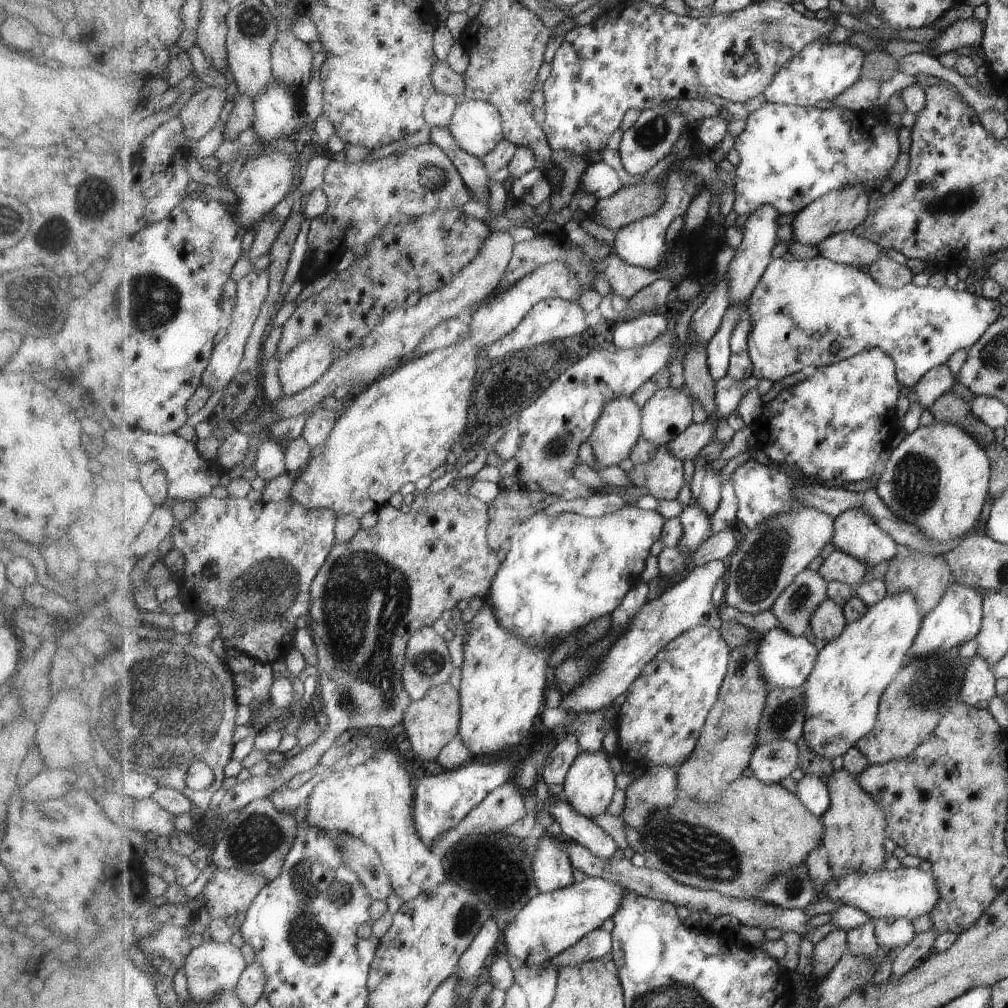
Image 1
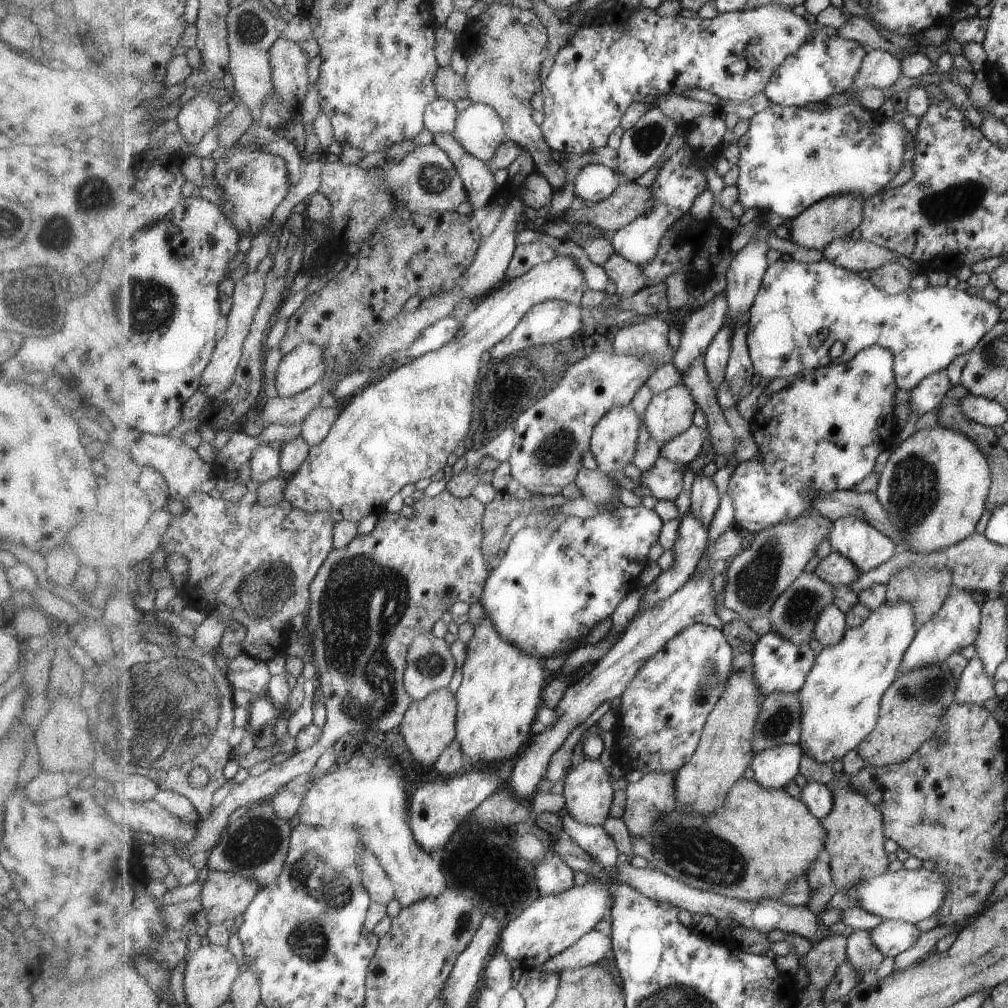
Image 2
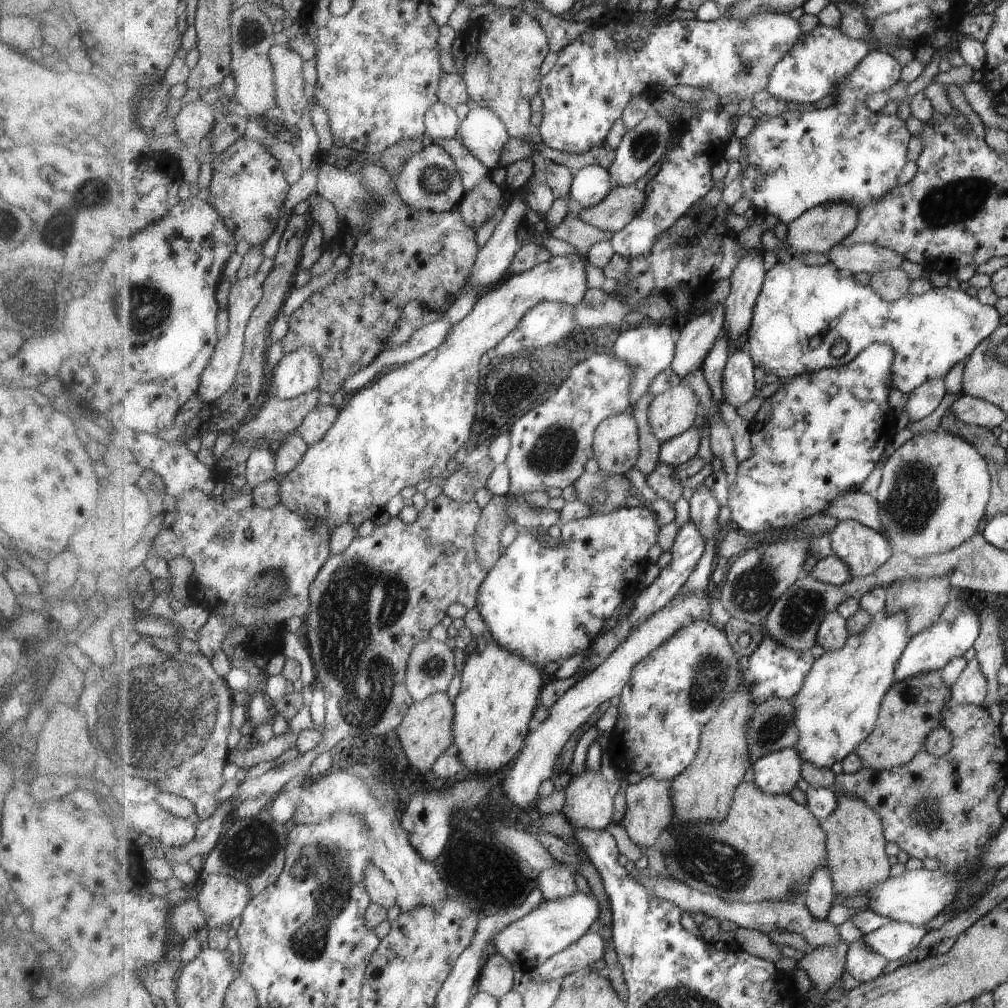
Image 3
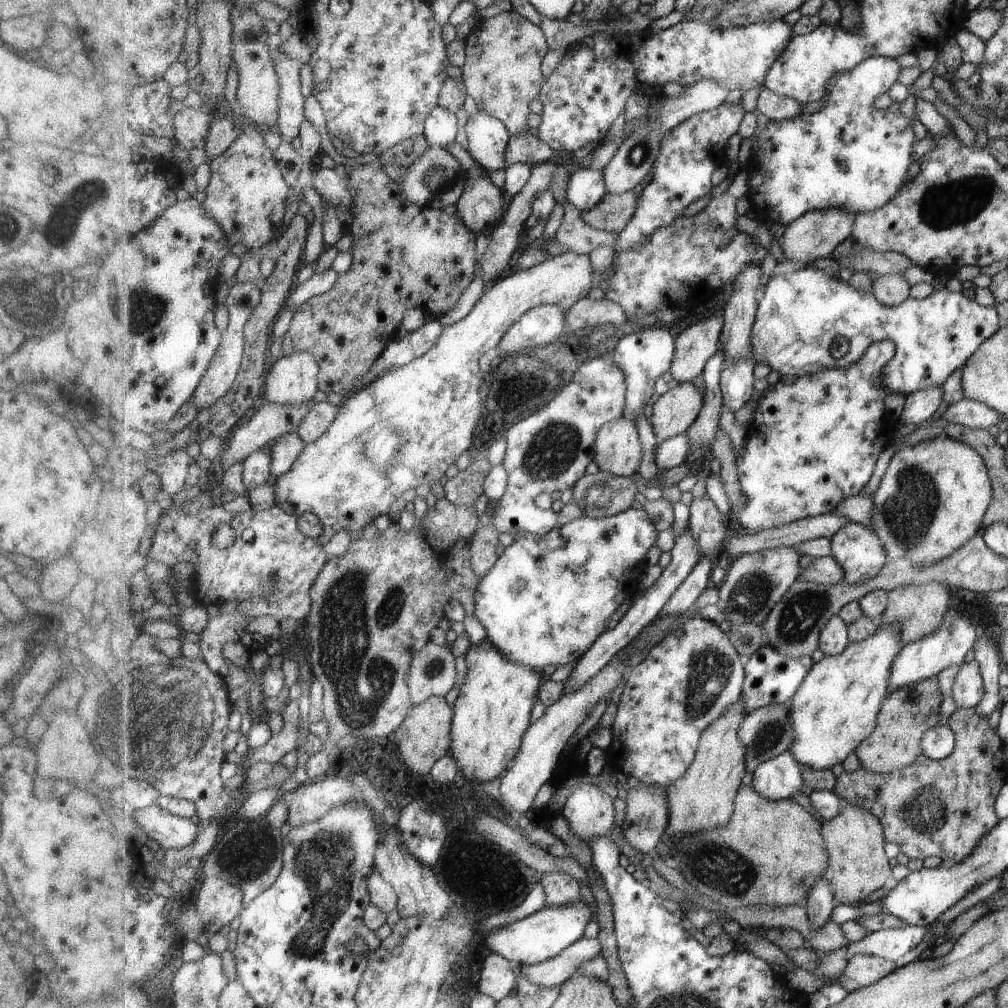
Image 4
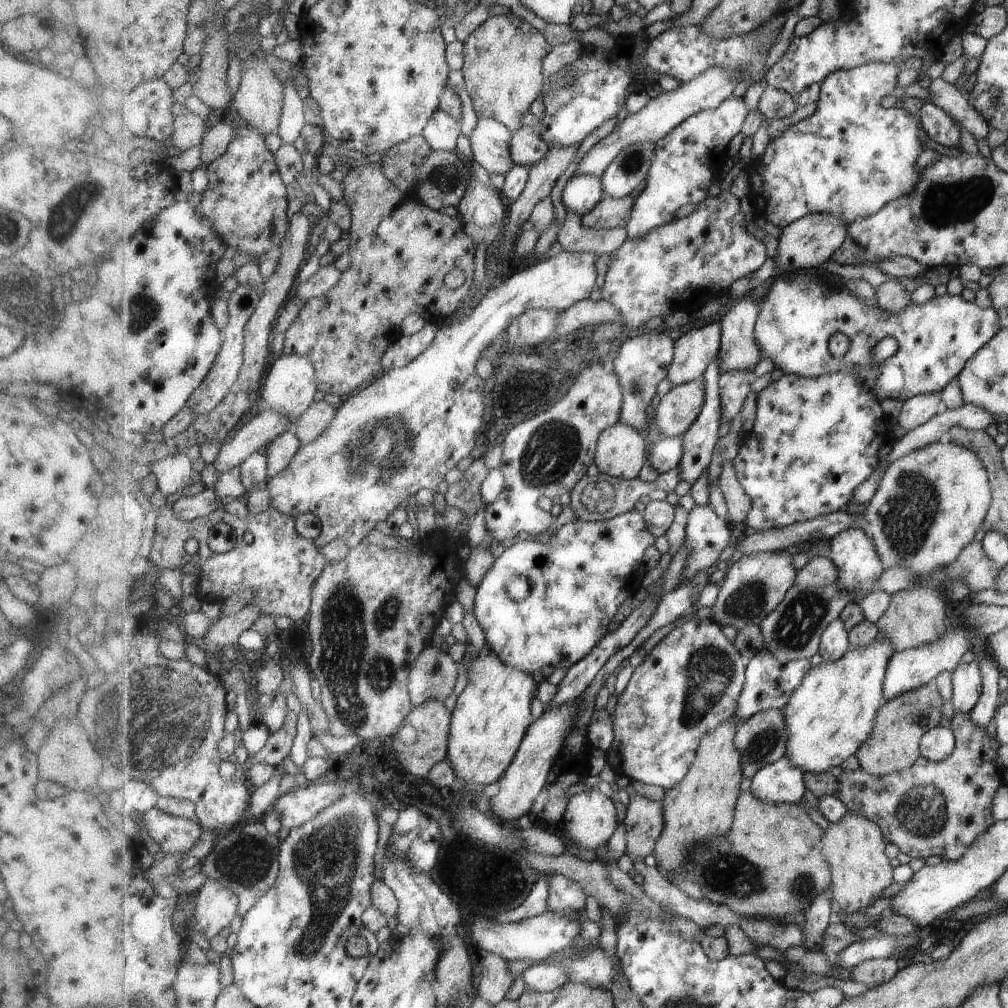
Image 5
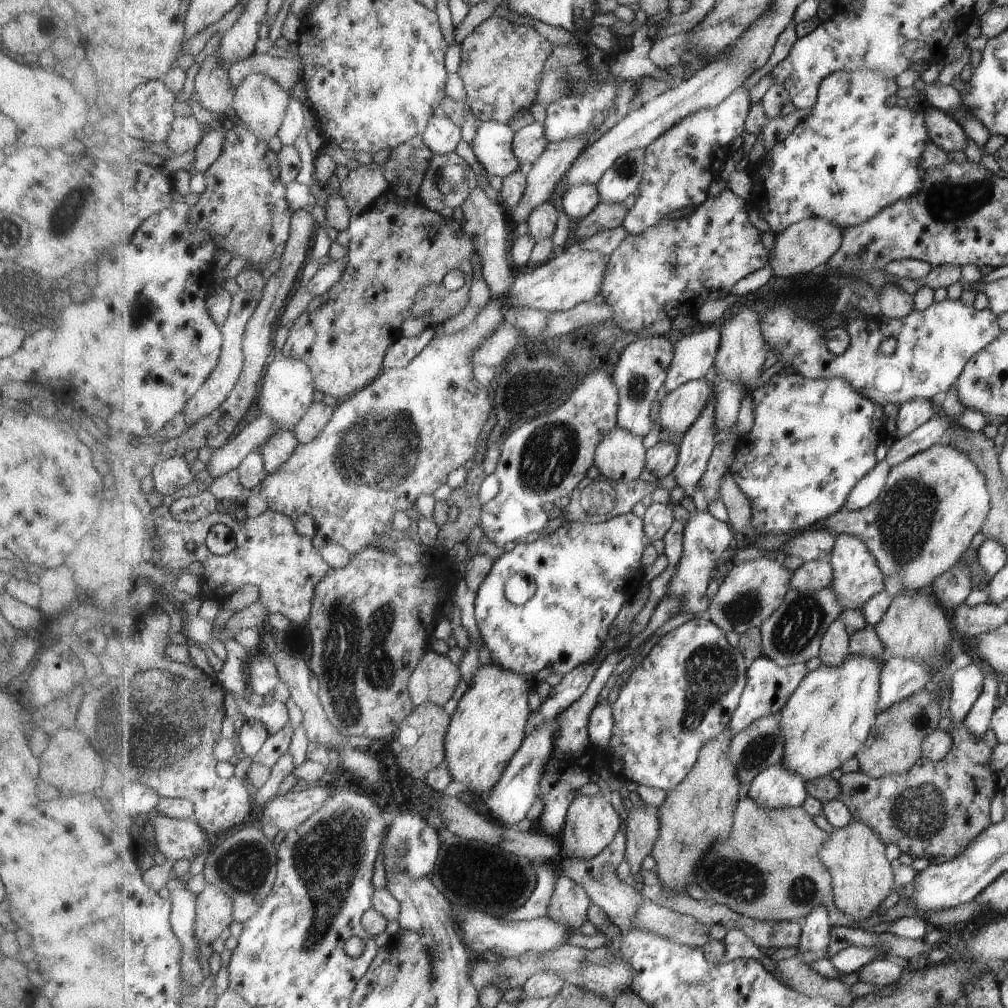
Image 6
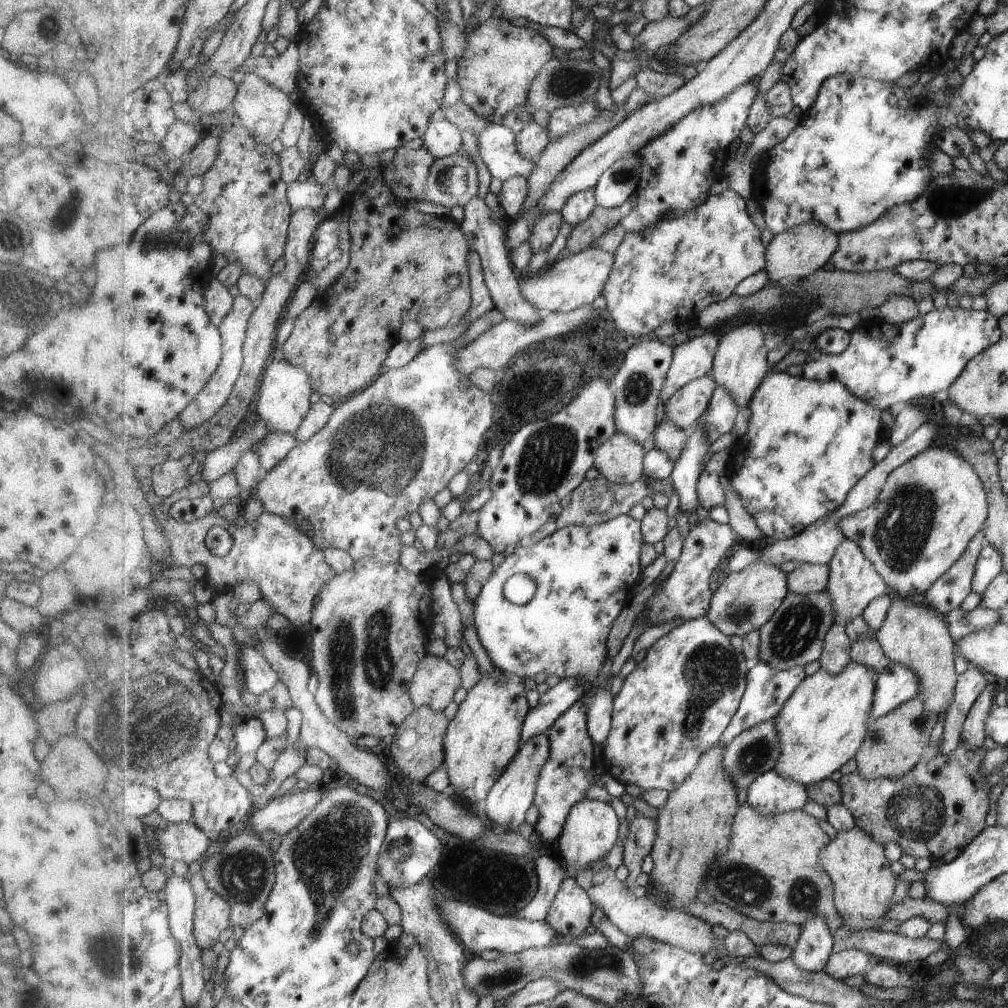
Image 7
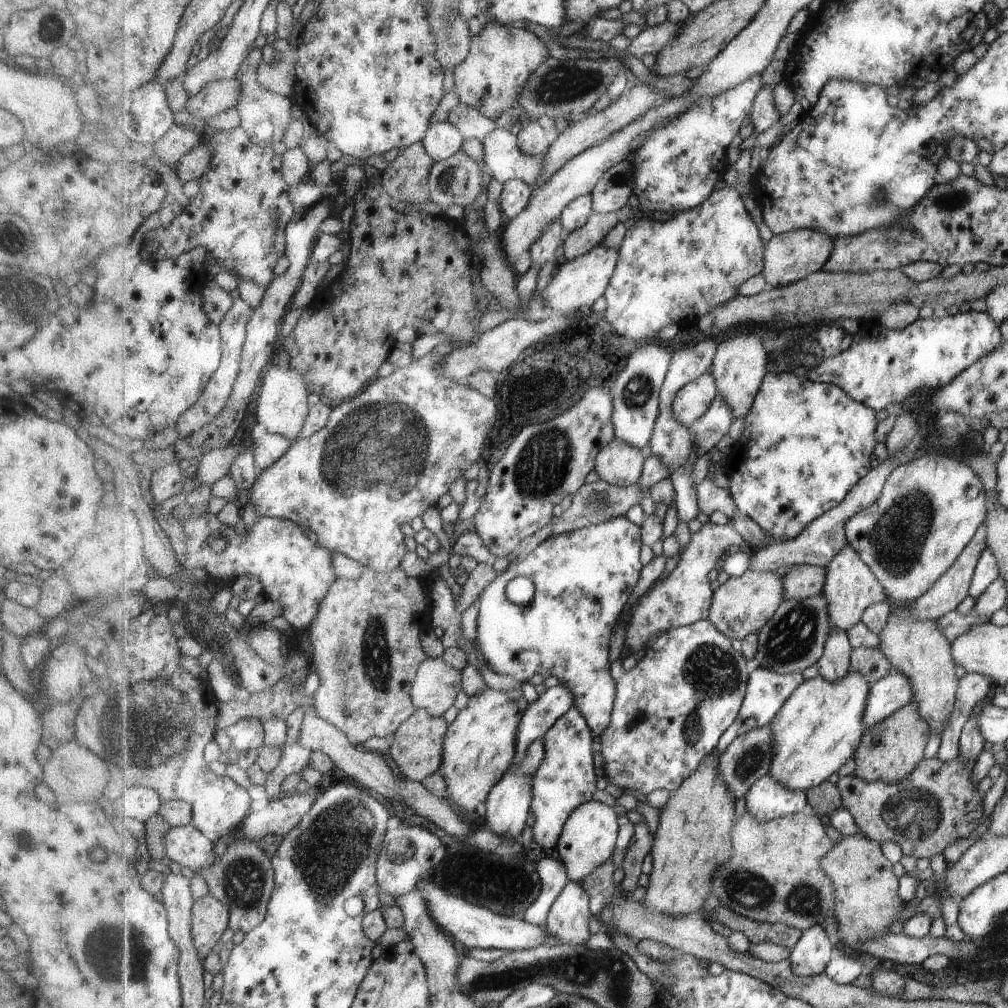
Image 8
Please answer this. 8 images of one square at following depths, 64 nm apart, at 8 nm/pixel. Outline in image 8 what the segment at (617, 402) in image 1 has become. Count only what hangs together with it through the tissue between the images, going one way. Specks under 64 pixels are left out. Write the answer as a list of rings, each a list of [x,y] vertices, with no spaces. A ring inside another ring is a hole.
[[[615,439],[597,455],[594,470],[606,484],[627,488],[640,482],[645,462],[639,448]]]

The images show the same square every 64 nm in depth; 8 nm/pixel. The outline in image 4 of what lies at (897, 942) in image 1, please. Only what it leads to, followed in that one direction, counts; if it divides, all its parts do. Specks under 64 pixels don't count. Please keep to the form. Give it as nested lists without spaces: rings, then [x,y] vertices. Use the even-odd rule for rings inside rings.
[[[909,925],[897,930],[880,930],[869,933],[860,941],[850,943],[847,948],[848,962],[861,956],[878,956],[888,961],[899,960],[909,950],[917,948],[925,940],[925,928]]]

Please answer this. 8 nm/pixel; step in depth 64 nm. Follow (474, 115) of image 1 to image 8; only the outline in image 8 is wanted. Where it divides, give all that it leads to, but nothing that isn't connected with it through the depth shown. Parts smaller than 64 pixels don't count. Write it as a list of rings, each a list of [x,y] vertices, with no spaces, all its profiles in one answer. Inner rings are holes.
[[[495,129],[483,140],[487,171],[500,183],[519,179],[537,188],[541,170],[545,170],[545,157],[525,154],[520,148],[518,135],[505,129]]]

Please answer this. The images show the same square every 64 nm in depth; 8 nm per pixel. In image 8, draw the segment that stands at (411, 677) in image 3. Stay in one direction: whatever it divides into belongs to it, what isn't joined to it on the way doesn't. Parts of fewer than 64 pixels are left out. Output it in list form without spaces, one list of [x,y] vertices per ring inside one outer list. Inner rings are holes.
[[[443,657],[428,658],[421,664],[413,685],[413,704],[415,704],[418,709],[425,708],[425,710],[428,710],[429,714],[432,714],[435,718],[442,717],[451,706],[454,706],[455,698],[459,696],[459,692],[464,692],[463,685],[462,672],[460,670],[449,666]]]

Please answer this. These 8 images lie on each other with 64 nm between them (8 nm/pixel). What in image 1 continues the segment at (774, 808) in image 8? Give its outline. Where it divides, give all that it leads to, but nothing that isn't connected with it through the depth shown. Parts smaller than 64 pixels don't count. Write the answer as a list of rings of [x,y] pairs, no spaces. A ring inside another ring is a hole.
[[[775,740],[755,749],[750,762],[755,778],[767,784],[779,784],[791,776],[791,772],[800,769],[801,750],[796,742]]]

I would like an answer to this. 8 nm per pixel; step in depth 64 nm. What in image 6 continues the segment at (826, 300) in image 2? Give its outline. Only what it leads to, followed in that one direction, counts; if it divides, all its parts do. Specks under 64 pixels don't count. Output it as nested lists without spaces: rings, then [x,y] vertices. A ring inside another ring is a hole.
[[[792,292],[789,293],[788,303],[775,304],[765,312],[761,321],[763,338],[767,340],[771,349],[779,352],[778,360],[787,367],[792,367],[799,375],[810,379],[844,378],[847,382],[851,382],[851,386],[854,386],[857,392],[861,392],[865,398],[873,400],[879,406],[889,403],[902,406],[918,398],[931,400],[939,392],[946,393],[956,385],[968,362],[989,344],[995,342],[1002,333],[998,316],[991,309],[979,310],[974,305],[963,304],[960,299],[944,299],[941,302],[935,302],[929,310],[915,309],[909,316],[898,319],[887,318],[878,314],[874,307],[851,301],[845,305],[844,311],[840,314],[846,321],[844,329],[851,335],[853,345],[849,355],[840,356],[833,354],[825,344],[826,334],[821,332],[825,311],[821,308],[801,306],[799,302],[793,301]],[[885,338],[897,340],[897,350],[893,354],[881,352],[881,342],[885,342]]]

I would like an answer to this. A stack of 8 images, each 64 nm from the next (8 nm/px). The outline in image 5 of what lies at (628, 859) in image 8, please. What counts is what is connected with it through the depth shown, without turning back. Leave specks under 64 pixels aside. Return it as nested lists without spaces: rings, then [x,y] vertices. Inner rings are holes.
[[[636,793],[629,799],[623,823],[628,834],[627,856],[634,863],[656,850],[665,828],[665,809],[663,801],[645,795]]]

